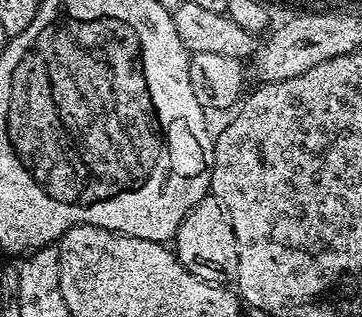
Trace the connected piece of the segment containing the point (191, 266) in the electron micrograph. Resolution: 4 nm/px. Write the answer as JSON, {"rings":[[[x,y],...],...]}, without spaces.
{"rings":[[[209,195],[189,211],[182,219],[174,238],[174,252],[186,271],[213,283],[228,283],[235,278],[238,267],[238,251],[234,243],[234,231],[223,207]]]}

